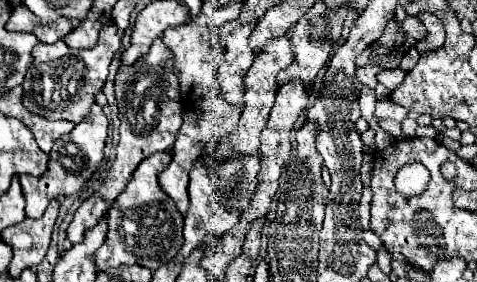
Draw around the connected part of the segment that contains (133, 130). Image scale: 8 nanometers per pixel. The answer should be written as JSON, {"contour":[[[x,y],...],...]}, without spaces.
{"contour":[[[162,39],[154,41],[150,47],[150,53],[138,61],[138,65],[120,67],[116,77],[116,101],[118,101],[118,117],[120,117],[120,141],[116,147],[116,161],[112,169],[108,171],[108,179],[102,183],[100,191],[96,191],[92,197],[88,197],[74,213],[72,222],[67,229],[67,236],[72,243],[80,243],[83,240],[86,229],[100,223],[108,207],[114,203],[114,199],[126,189],[126,183],[130,181],[134,169],[150,157],[156,151],[166,151],[174,145],[176,133],[182,125],[182,101],[178,101],[178,77],[174,77],[174,69],[170,69],[170,53],[162,49]]]}

